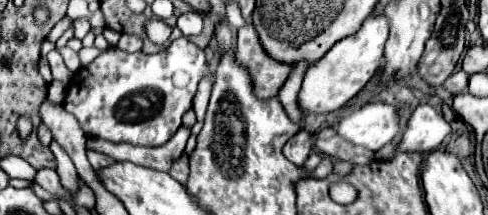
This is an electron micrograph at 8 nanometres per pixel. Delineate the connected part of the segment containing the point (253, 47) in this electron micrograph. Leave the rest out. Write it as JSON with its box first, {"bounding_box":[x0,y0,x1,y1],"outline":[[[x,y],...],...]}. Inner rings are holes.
{"bounding_box":[235,23,291,99],"outline":[[[251,23],[239,29],[235,59],[249,71],[253,81],[253,91],[259,99],[277,97],[279,89],[283,87],[283,83],[291,73],[289,65],[277,63],[265,53]]]}

